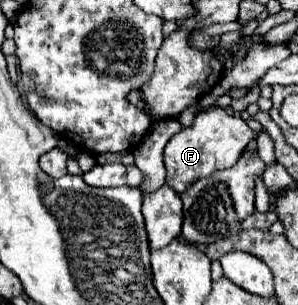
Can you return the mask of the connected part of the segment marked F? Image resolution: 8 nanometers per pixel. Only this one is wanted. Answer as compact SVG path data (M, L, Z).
M213 106L207 112L199 112L193 124L175 134L175 138L165 146L165 168L167 168L165 184L179 194L185 192L185 188L197 182L199 178L211 176L215 170L233 166L239 154L249 144L249 140L255 136L257 134L245 124L241 116L227 114L219 106Z

